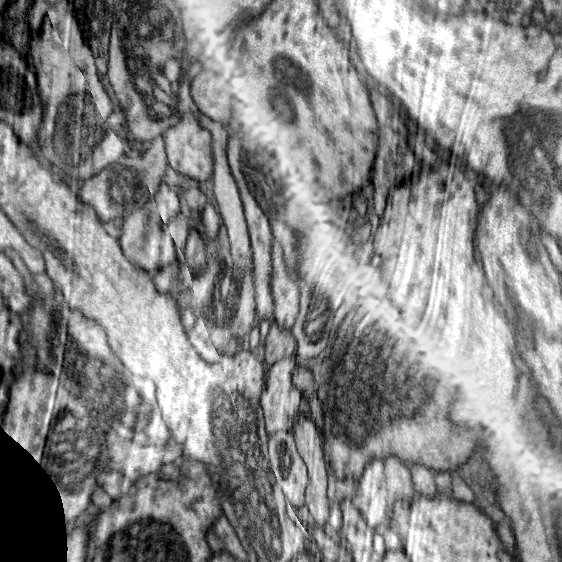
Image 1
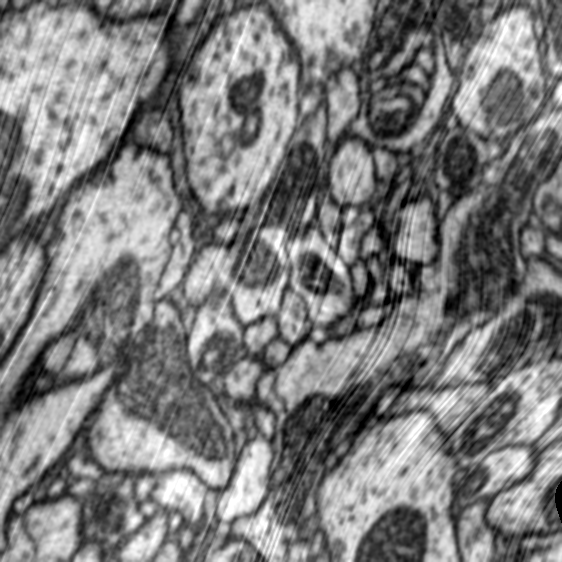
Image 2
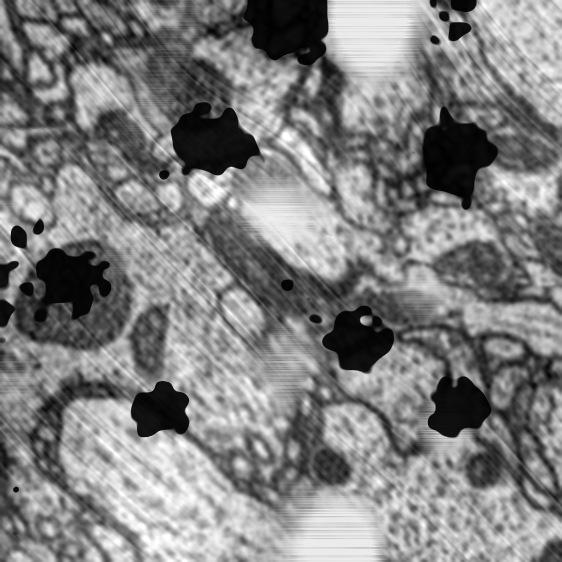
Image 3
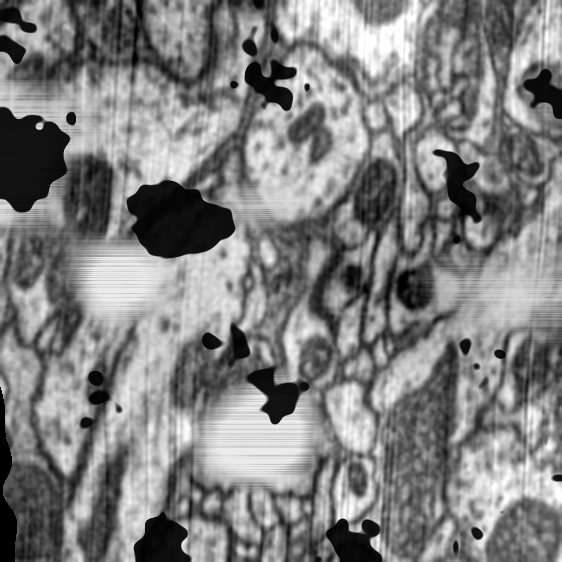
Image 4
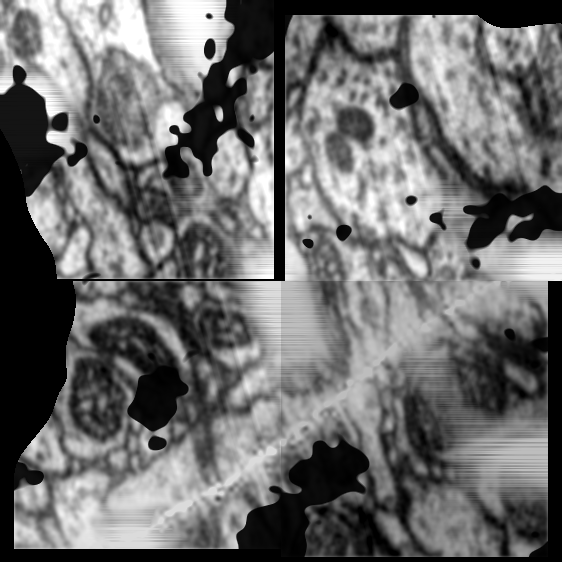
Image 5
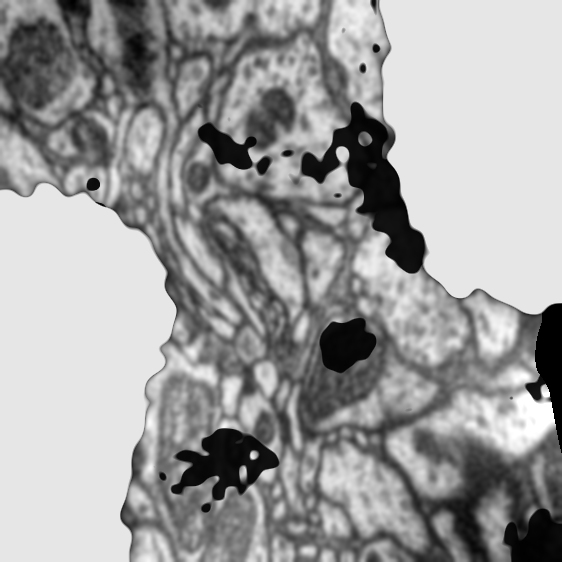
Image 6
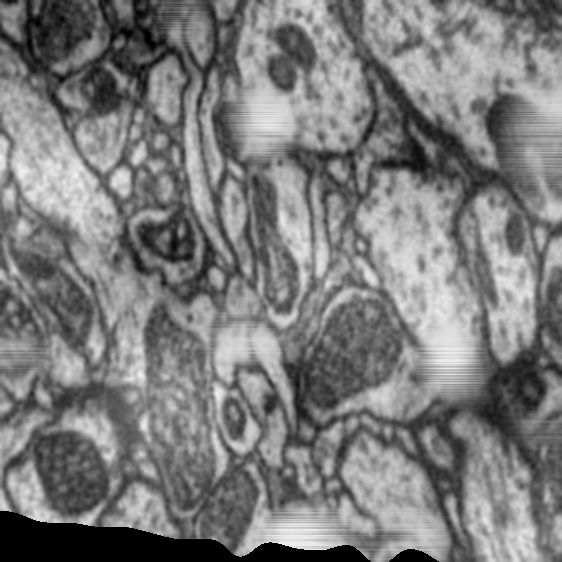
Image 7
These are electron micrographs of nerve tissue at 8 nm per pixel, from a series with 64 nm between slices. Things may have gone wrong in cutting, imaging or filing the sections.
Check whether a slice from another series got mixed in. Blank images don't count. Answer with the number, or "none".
3

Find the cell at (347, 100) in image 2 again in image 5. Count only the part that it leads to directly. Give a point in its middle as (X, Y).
(258, 86)

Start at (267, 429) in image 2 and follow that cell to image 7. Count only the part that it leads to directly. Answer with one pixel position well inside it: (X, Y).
(233, 350)

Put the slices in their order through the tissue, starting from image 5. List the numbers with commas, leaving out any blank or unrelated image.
5, 6, 7, 1, 4, 2

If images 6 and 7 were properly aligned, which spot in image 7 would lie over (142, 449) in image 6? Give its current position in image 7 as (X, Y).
(137, 399)

